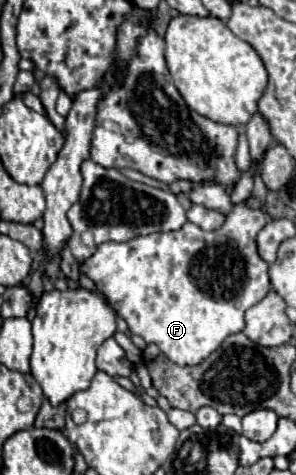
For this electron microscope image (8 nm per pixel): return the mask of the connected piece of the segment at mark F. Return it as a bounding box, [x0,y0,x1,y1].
[80,204,270,366]

